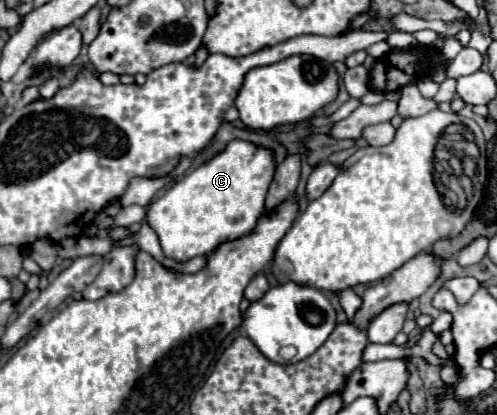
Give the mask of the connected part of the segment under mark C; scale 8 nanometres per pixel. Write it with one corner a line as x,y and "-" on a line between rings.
231,141
223,151
219,151
215,157
199,165
195,171
183,177
183,181
177,181
167,189
167,193
159,199
155,199
147,211
147,225
159,235
163,253
177,261
187,261
197,255
209,255
217,245
221,245
227,239
237,239
241,235
247,235
253,225
255,217
249,217
249,203
263,203
263,201
247,201
247,199
265,199
267,187
271,185
271,179
275,175
275,153
267,147
255,145
251,141

